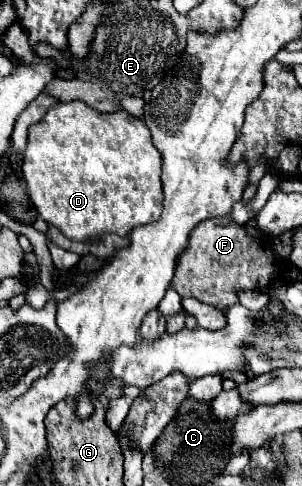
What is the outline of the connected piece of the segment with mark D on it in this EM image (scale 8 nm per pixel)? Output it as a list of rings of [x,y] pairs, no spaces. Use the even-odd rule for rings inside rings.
[[[70,101],[70,103],[56,103],[54,107],[48,109],[48,115],[44,115],[44,119],[38,123],[38,127],[32,127],[30,137],[28,137],[28,147],[24,151],[24,163],[22,163],[22,173],[28,185],[28,195],[30,201],[34,203],[36,211],[40,213],[40,217],[58,227],[68,239],[72,241],[80,241],[80,243],[88,243],[88,245],[96,245],[104,233],[116,233],[120,237],[126,237],[134,227],[144,225],[144,223],[152,223],[154,219],[160,217],[160,205],[162,205],[162,183],[160,183],[160,153],[156,151],[156,147],[152,145],[152,137],[148,127],[142,123],[142,119],[136,119],[132,115],[128,115],[126,111],[116,111],[116,113],[100,113],[92,107],[88,107],[82,101]]]

